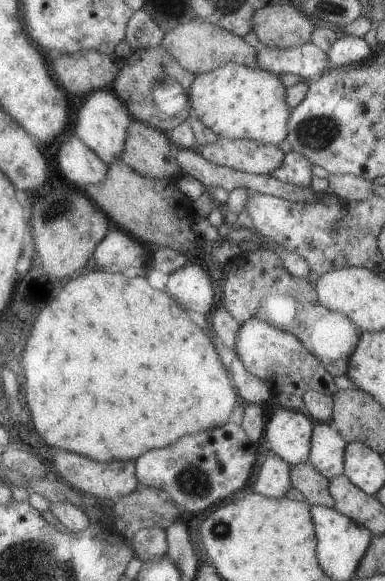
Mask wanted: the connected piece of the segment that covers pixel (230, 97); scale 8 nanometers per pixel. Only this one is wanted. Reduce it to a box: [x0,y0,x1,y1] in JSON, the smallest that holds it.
[187,62,291,145]

